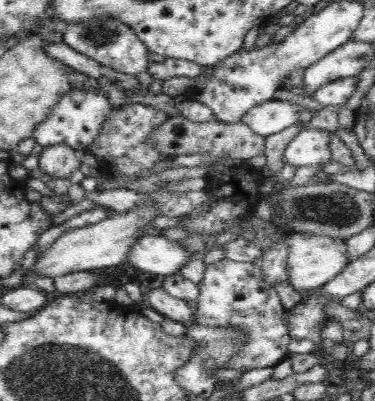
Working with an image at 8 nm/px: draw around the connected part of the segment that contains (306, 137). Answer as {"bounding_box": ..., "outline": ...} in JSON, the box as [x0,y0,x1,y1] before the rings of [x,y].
{"bounding_box":[284,128,345,171],"outline":[[[305,128],[287,145],[284,154],[285,164],[288,163],[296,169],[325,164],[327,169],[344,171],[345,169],[333,160],[329,143],[329,134]]]}

